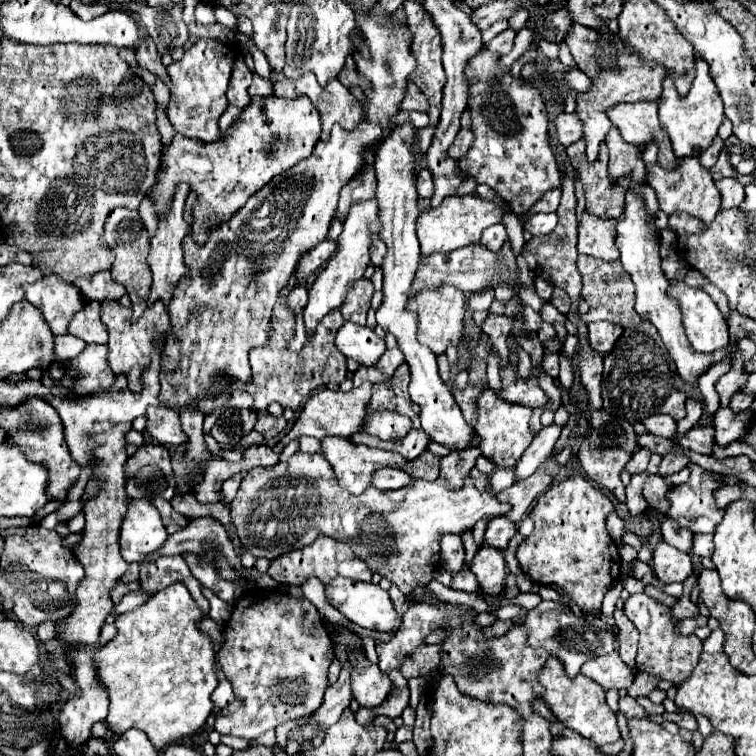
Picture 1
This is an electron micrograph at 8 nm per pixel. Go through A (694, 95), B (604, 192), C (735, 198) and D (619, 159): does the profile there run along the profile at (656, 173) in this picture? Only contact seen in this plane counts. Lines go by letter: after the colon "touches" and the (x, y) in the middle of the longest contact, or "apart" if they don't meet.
A: touches (686, 157)
B: apart
C: touches (720, 194)
D: touches (644, 167)

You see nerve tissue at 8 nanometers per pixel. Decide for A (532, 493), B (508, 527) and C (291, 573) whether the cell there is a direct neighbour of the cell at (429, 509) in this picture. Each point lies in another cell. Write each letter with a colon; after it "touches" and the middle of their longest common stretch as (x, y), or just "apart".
A: touches (505, 502)
B: touches (498, 515)
C: touches (333, 538)

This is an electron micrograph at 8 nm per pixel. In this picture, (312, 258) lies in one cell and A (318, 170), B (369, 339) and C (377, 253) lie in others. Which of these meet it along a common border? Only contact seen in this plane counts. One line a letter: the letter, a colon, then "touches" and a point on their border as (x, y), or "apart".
A: touches (307, 251)
B: apart
C: apart

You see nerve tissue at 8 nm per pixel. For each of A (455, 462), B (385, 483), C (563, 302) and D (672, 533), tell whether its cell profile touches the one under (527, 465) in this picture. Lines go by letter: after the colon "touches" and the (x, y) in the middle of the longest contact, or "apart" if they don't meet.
A: apart
B: apart
C: apart
D: apart

